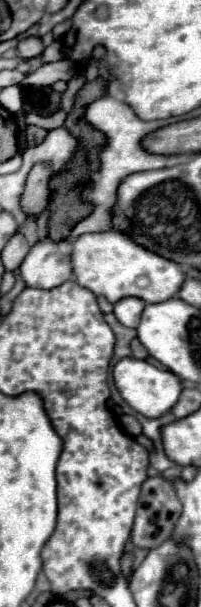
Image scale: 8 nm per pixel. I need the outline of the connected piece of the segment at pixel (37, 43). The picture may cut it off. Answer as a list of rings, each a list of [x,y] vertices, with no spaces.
[[[31,36],[31,38],[21,40],[19,46],[17,46],[17,50],[19,50],[19,56],[21,56],[21,58],[29,60],[29,58],[41,56],[41,52],[45,50],[45,46],[43,46],[43,40],[41,40],[39,36]]]

